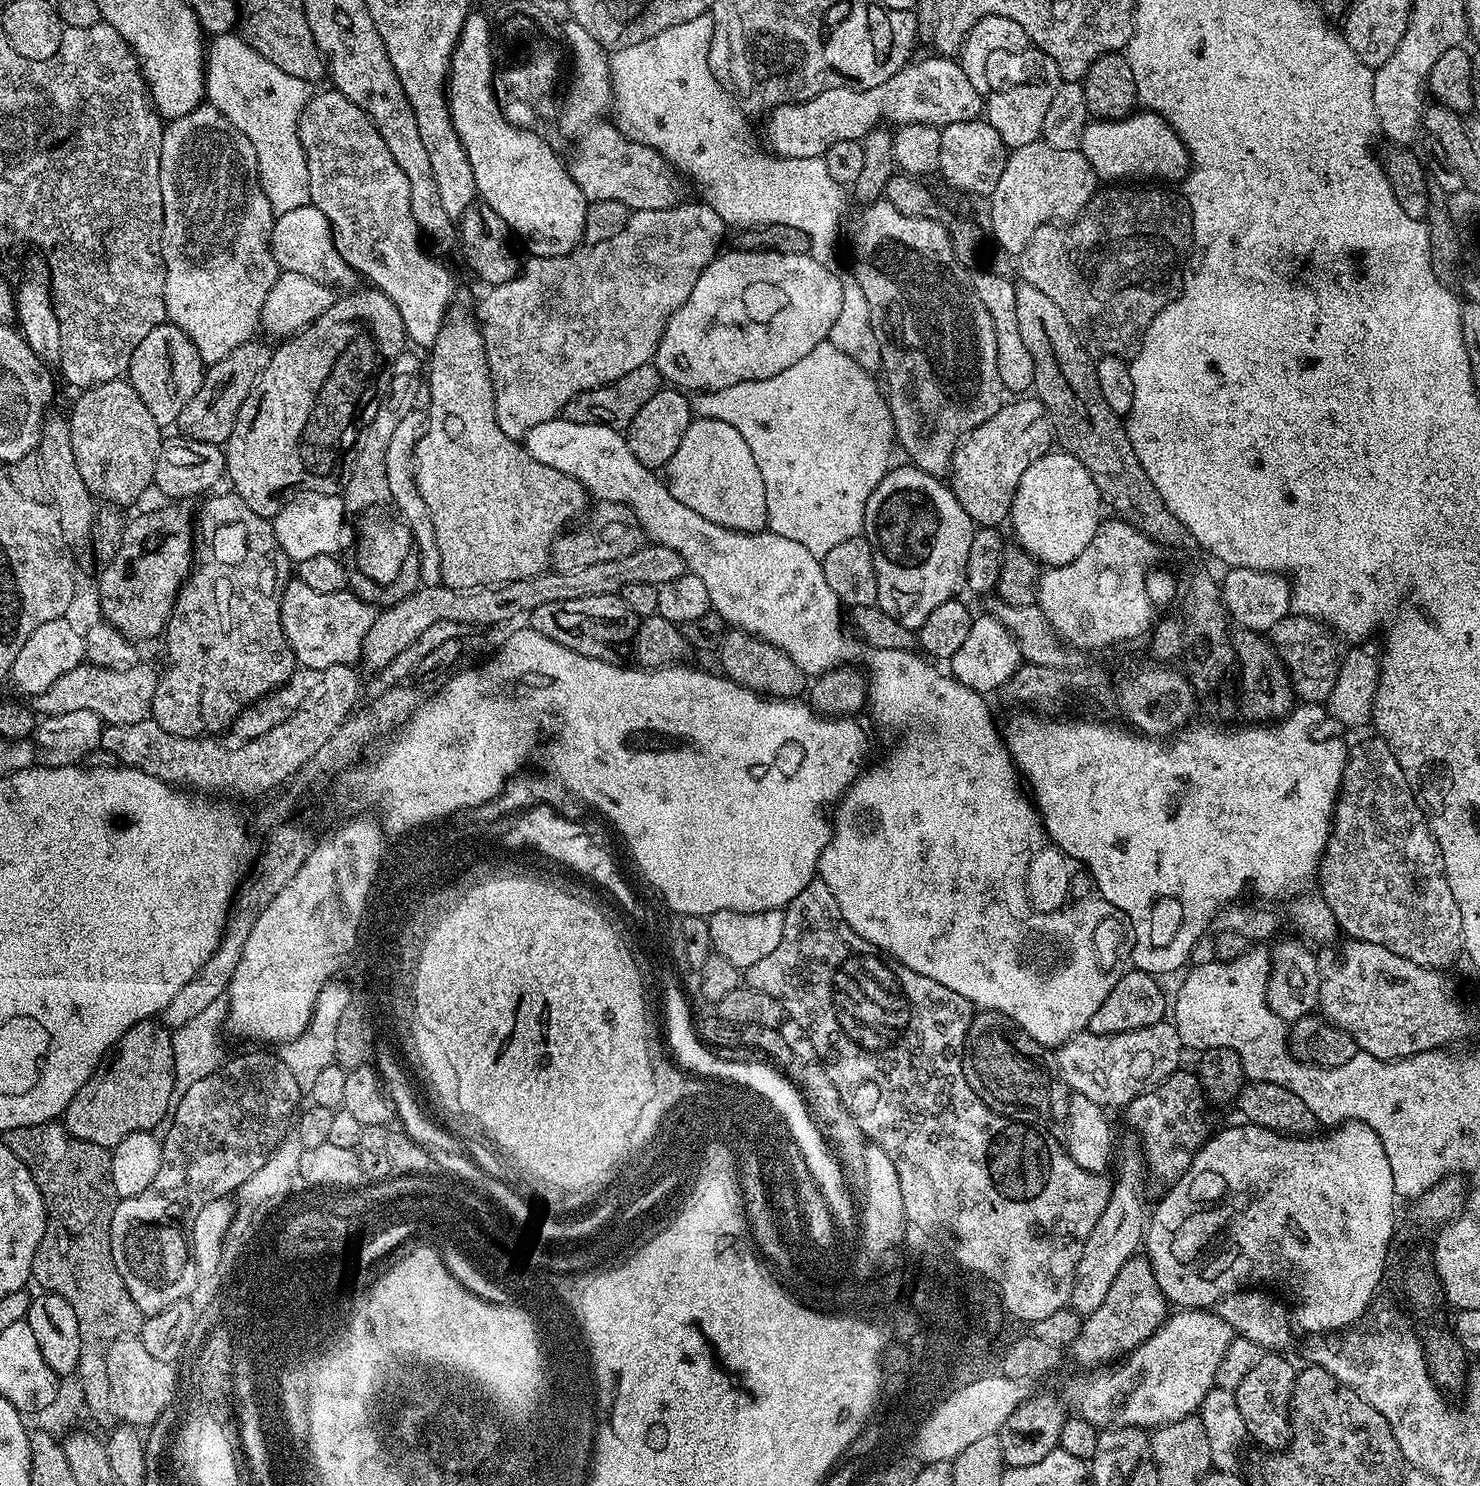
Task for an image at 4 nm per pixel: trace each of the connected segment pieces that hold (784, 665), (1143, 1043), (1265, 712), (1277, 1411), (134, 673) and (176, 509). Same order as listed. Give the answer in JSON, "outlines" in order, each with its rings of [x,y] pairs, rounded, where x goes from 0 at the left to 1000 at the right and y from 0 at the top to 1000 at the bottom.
{"outlines":[[[[490,425],[489,431],[485,437],[486,441],[486,447],[489,449],[487,450],[489,454],[504,464],[509,464],[514,468],[521,468],[525,471],[534,471],[540,469],[544,465],[545,453],[539,448],[536,443],[534,443],[534,440],[526,437],[526,435],[520,435],[520,432],[511,428],[507,428],[505,425]]],[[[784,688],[780,690],[767,692],[762,695],[743,697],[734,693],[727,695],[712,708],[715,724],[726,737],[736,739],[747,747],[759,746],[766,739],[789,726],[798,718],[799,703],[794,688]]],[[[843,424],[836,425],[834,428],[835,437],[835,450],[838,452],[836,458],[836,479],[843,486],[861,486],[867,485],[874,476],[873,460],[870,456],[869,448],[866,445],[864,440],[859,436],[859,430],[851,425]]],[[[854,911],[849,919],[839,927],[834,934],[836,952],[841,955],[841,962],[857,976],[870,975],[872,968],[870,943],[876,929],[876,919],[873,919],[868,911]]],[[[57,445],[50,451],[45,451],[45,454],[42,454],[42,456],[34,462],[34,464],[24,469],[23,476],[30,482],[61,478],[66,480],[71,488],[96,486],[102,483],[106,457],[107,452],[97,445],[93,445],[89,450],[68,450],[65,447]]],[[[124,338],[108,345],[97,345],[80,359],[78,367],[72,378],[73,383],[66,390],[66,405],[71,418],[90,432],[103,431],[110,426],[116,404],[130,384],[131,376],[131,345]]]]}

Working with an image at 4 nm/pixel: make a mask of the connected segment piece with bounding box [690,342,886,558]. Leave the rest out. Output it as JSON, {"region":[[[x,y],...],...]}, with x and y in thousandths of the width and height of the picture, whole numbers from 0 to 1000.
{"region":[[[557,230],[550,233],[545,241],[539,241],[536,246],[531,246],[528,252],[523,252],[523,254],[515,254],[509,257],[499,257],[499,260],[491,260],[488,262],[482,264],[471,263],[467,267],[466,271],[468,278],[474,283],[484,283],[491,284],[493,287],[496,287],[499,292],[504,297],[504,300],[507,300],[507,306],[509,306],[509,311],[512,311],[512,317],[515,319],[515,327],[518,327],[518,346],[519,347],[518,357],[526,359],[528,362],[534,362],[534,365],[539,365],[547,370],[547,373],[556,376],[564,370],[564,367],[572,365],[572,362],[577,362],[582,360],[584,357],[584,347],[585,346],[585,338],[588,332],[596,324],[599,317],[597,313],[597,285],[599,288],[599,266],[597,263],[592,262],[593,254],[589,250],[586,250],[574,238],[566,236],[561,230]]]}

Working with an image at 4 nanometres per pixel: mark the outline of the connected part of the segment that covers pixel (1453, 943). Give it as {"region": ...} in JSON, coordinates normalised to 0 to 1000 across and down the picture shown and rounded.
{"region":[[[925,495],[925,498],[919,498],[911,503],[911,515],[907,517],[905,534],[900,548],[900,561],[892,579],[891,602],[898,608],[909,631],[936,637],[936,639],[953,645],[958,650],[978,653],[989,640],[988,612],[982,607],[964,548],[959,544],[953,526],[950,526],[942,505],[934,496]]]}

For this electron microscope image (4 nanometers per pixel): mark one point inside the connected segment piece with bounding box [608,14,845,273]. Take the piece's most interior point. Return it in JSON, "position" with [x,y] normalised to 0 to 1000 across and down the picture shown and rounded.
{"position":[449,65]}

